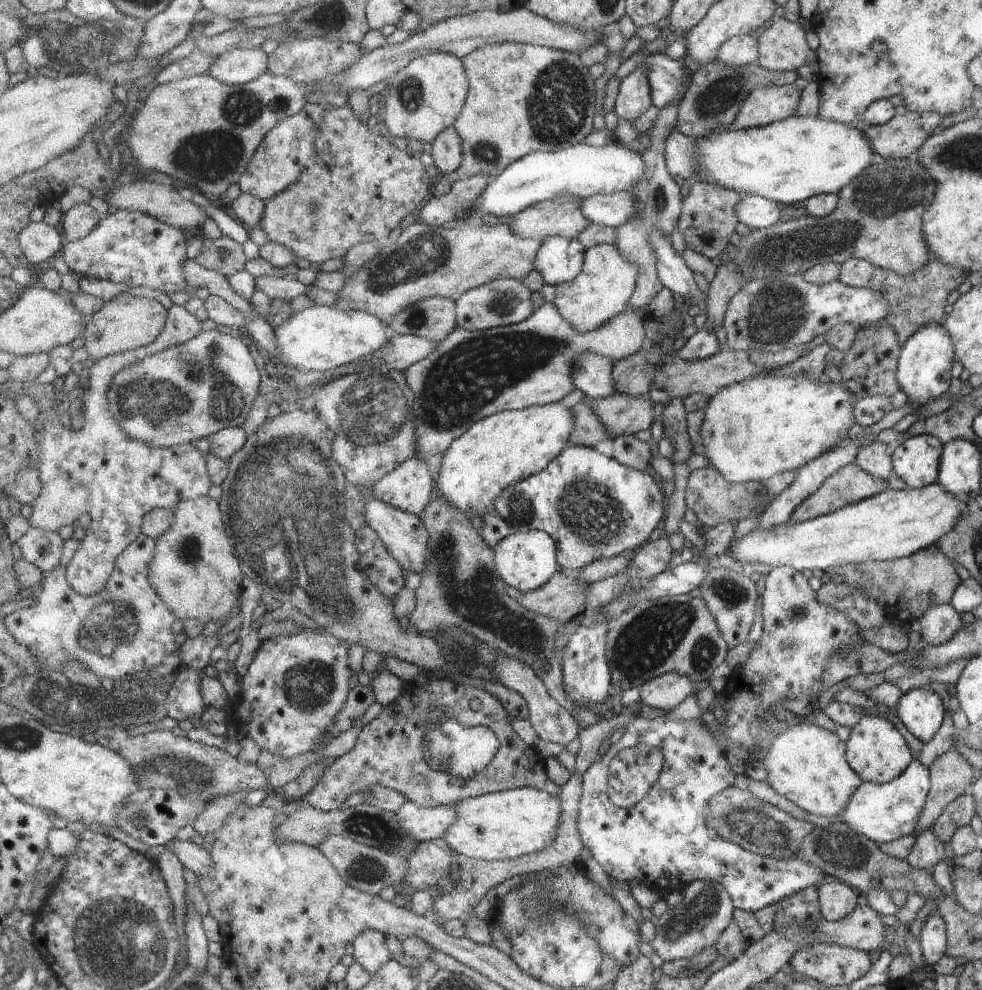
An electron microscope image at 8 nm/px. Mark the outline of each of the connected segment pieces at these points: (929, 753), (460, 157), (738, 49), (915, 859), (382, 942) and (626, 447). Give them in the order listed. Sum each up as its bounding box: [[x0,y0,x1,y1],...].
[[917,695,958,769],[431,126,464,175],[717,35,759,66],[904,827,945,869],[352,928,392,974],[612,435,656,474]]

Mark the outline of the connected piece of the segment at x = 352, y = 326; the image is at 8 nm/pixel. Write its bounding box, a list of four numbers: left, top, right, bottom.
[267,305,390,372]

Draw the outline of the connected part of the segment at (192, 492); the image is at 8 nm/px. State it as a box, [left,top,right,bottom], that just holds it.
[24,305,214,596]

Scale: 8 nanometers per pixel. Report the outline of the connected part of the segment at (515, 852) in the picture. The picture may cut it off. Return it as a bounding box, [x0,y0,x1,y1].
[443,787,560,860]

